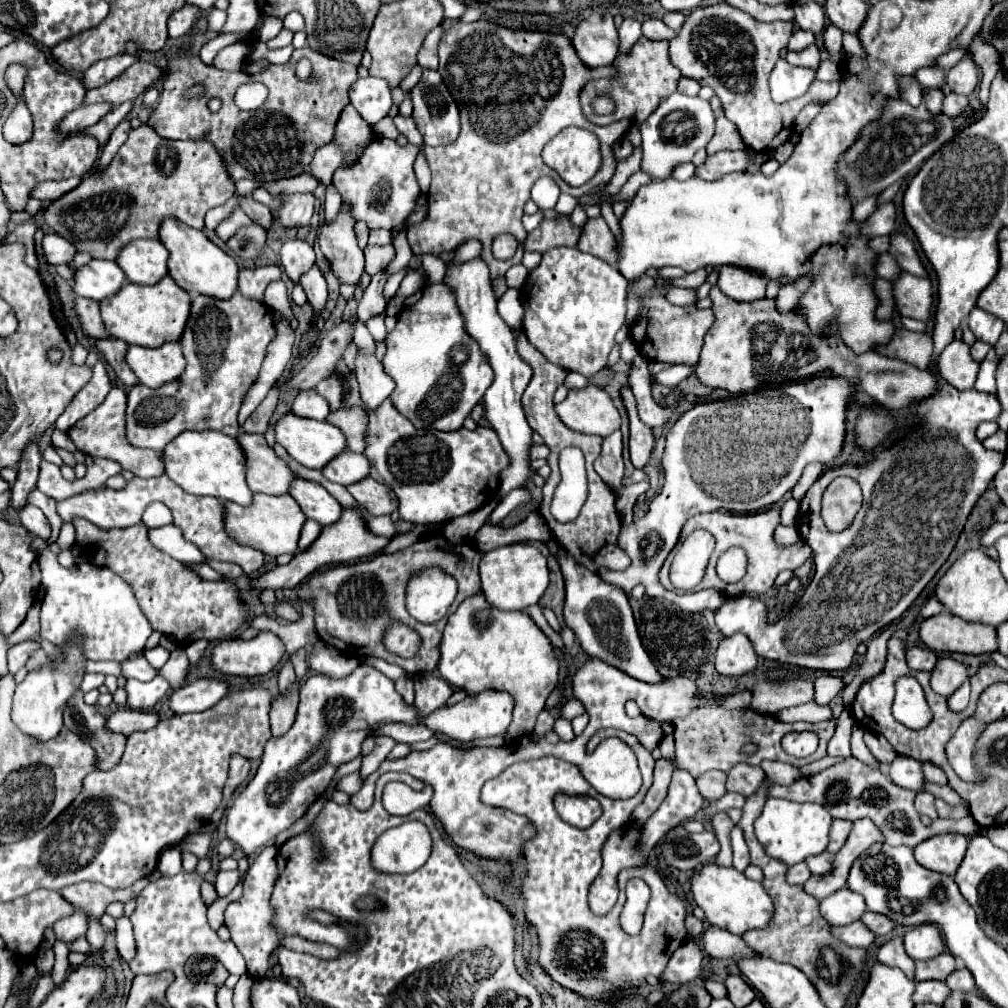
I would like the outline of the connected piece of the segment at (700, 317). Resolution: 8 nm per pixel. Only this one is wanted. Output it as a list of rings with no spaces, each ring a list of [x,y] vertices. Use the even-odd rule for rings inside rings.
[[[669,285],[667,287],[663,287],[663,289],[653,289],[647,297],[645,297],[645,301],[643,301],[643,311],[641,311],[641,315],[637,317],[637,321],[631,325],[631,337],[633,337],[633,341],[637,343],[637,347],[639,347],[639,351],[645,355],[645,357],[649,357],[649,359],[653,359],[653,361],[665,361],[665,363],[683,363],[683,365],[689,365],[689,367],[693,367],[693,365],[697,365],[697,361],[699,361],[699,353],[701,353],[701,347],[703,347],[703,337],[707,335],[707,331],[711,329],[711,325],[715,323],[715,315],[713,315],[713,311],[699,311],[697,307],[673,307],[667,299],[665,299],[665,291],[669,289]]]

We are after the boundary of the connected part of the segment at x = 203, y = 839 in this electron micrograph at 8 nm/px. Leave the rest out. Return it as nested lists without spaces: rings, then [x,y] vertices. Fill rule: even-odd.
[[[195,833],[195,835],[189,835],[187,839],[183,839],[181,849],[189,851],[197,857],[205,857],[209,853],[209,845],[211,845],[211,835],[209,833]]]

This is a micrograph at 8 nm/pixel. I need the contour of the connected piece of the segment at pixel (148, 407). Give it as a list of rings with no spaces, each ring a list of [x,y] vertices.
[[[239,291],[231,299],[213,299],[197,295],[193,315],[181,337],[187,369],[181,379],[159,389],[135,385],[127,401],[127,441],[133,447],[163,449],[183,431],[215,429],[227,435],[239,433],[237,413],[247,389],[259,375],[267,355],[267,345],[277,337],[273,309],[243,297]]]

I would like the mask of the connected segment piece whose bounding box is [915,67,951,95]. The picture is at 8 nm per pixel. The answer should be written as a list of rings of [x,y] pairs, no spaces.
[[[938,67],[921,68],[916,72],[915,77],[924,87],[939,89],[943,91],[945,95],[951,93],[949,86],[944,82],[945,73]]]

